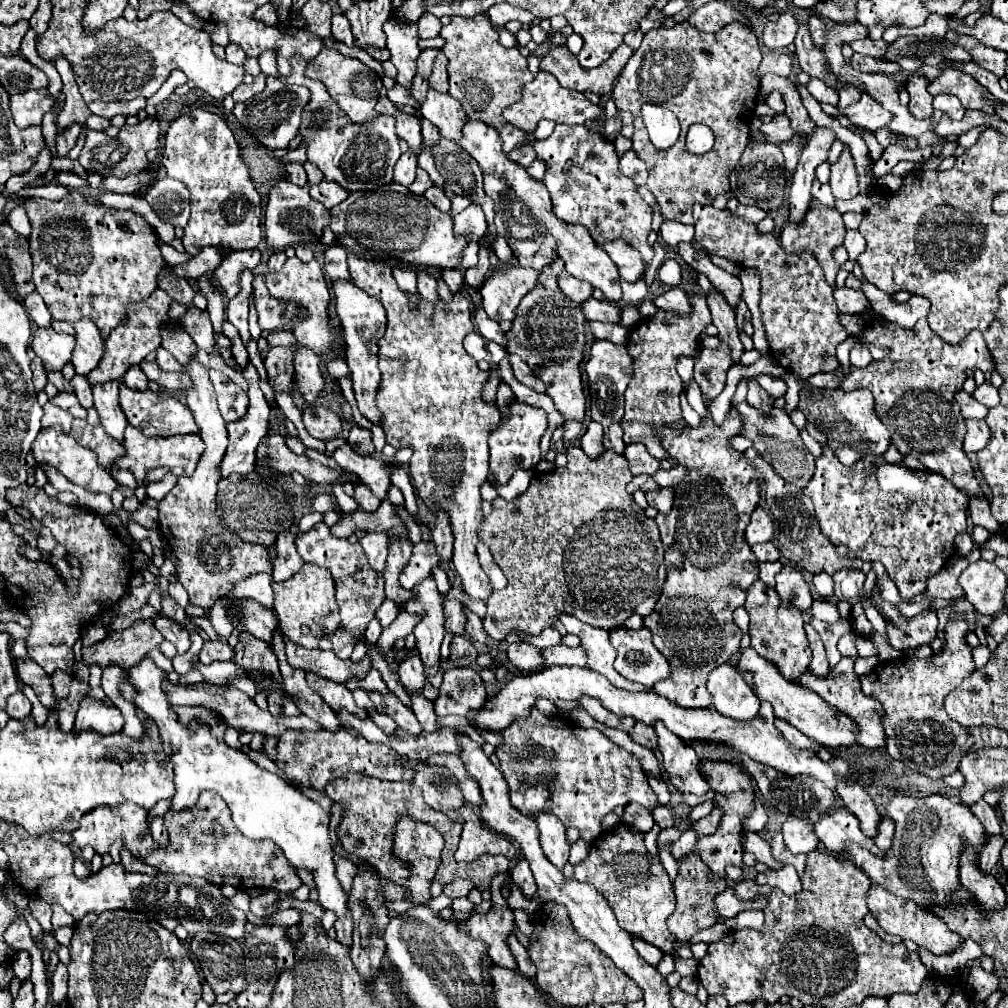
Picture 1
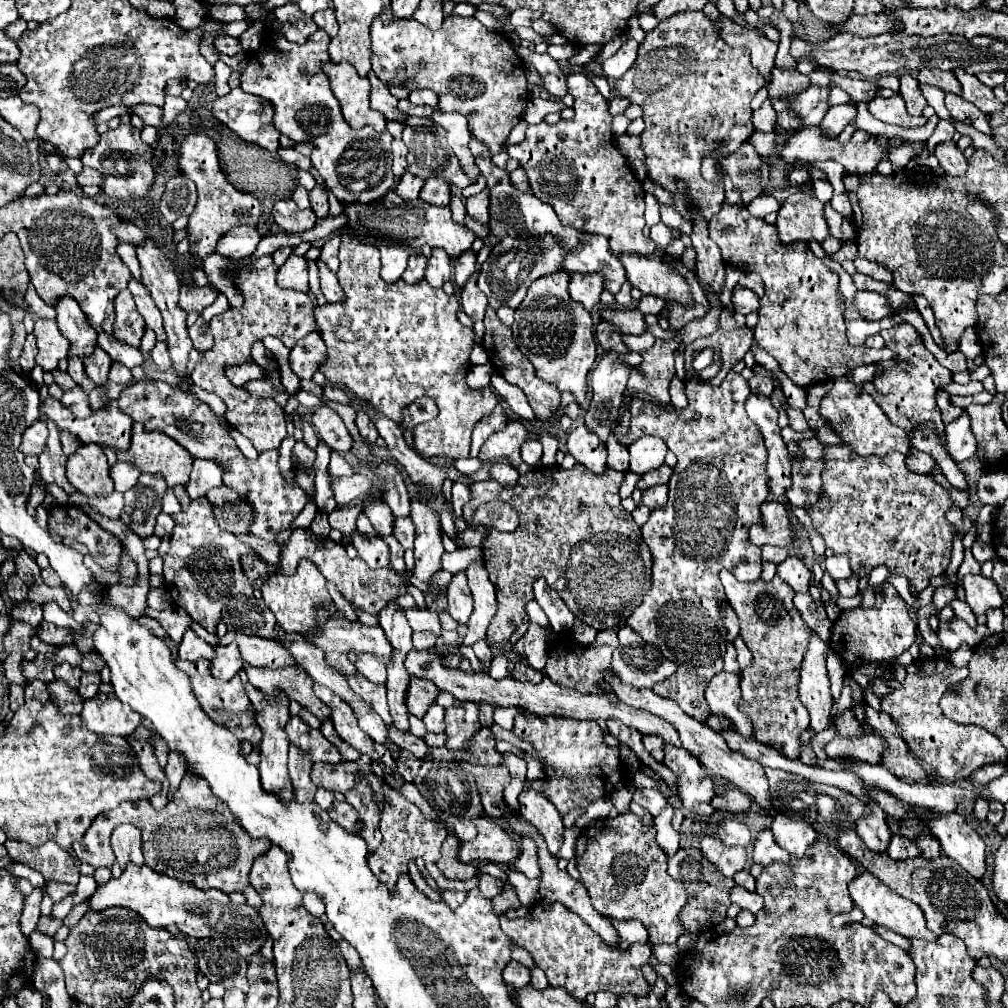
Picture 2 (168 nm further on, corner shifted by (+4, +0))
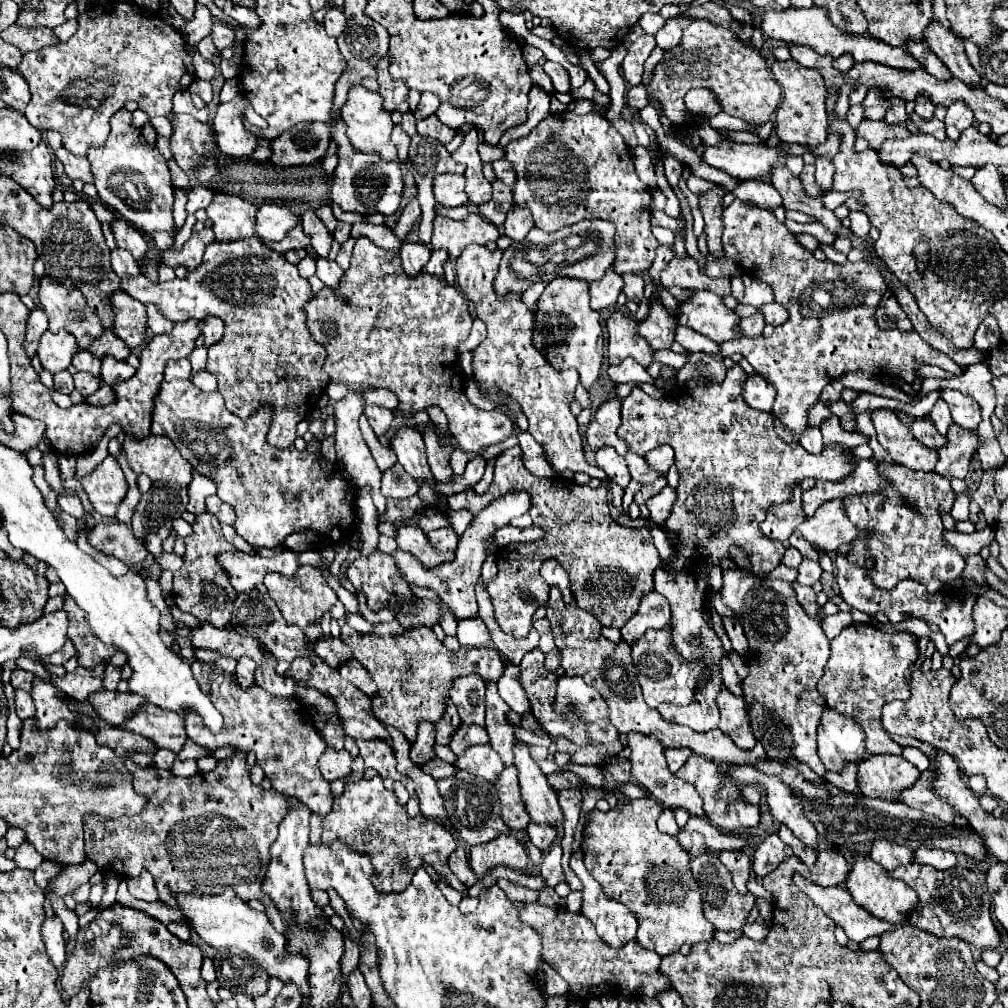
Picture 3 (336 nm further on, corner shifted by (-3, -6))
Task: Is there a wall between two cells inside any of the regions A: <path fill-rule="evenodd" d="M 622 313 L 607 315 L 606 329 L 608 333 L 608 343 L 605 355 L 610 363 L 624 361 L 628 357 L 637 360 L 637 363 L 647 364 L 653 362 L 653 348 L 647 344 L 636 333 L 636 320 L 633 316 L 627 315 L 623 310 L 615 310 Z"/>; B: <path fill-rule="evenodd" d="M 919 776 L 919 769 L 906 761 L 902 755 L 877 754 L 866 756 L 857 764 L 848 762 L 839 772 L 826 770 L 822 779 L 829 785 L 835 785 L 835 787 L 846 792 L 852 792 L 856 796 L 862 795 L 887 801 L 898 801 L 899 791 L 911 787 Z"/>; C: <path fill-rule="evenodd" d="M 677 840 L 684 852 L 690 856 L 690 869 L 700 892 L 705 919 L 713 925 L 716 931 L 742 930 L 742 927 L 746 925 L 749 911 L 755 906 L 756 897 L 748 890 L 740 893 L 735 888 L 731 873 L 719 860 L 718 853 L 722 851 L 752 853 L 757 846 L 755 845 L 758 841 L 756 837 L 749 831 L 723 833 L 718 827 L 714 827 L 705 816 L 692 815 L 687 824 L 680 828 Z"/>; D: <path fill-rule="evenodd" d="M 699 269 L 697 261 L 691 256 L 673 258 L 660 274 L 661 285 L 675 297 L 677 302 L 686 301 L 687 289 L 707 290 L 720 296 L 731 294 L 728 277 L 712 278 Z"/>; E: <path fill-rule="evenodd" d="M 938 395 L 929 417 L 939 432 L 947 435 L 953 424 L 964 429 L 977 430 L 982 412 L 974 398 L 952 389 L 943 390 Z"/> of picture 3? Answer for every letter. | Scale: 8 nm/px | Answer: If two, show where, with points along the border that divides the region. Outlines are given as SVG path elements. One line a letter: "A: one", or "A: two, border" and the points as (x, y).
A: one
B: two, border (856, 764), (854, 781), (861, 794)
C: two, border (717, 854), (703, 852), (690, 858)
D: one
E: two, border (939, 397), (948, 407), (954, 423)

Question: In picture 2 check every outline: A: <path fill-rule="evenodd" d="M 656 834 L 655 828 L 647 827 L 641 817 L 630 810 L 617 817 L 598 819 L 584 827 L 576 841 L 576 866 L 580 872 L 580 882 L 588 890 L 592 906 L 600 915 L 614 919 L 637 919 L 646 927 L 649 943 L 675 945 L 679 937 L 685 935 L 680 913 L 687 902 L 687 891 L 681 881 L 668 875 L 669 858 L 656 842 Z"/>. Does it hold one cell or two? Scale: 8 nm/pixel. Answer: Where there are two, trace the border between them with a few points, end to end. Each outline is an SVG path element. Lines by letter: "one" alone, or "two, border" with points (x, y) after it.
A: one

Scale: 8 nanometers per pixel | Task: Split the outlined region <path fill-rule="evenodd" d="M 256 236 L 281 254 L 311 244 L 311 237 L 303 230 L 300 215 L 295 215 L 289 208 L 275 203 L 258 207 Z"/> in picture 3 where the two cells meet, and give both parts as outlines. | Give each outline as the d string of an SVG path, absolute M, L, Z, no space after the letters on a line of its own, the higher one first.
M267 203L258 207L256 214L256 236L265 244L280 241L292 229L295 224L300 223L300 215L275 203Z
M302 222L295 224L292 229L288 229L287 234L280 241L270 244L270 248L278 253L284 254L286 251L297 248L305 248L311 244L311 237L305 234Z

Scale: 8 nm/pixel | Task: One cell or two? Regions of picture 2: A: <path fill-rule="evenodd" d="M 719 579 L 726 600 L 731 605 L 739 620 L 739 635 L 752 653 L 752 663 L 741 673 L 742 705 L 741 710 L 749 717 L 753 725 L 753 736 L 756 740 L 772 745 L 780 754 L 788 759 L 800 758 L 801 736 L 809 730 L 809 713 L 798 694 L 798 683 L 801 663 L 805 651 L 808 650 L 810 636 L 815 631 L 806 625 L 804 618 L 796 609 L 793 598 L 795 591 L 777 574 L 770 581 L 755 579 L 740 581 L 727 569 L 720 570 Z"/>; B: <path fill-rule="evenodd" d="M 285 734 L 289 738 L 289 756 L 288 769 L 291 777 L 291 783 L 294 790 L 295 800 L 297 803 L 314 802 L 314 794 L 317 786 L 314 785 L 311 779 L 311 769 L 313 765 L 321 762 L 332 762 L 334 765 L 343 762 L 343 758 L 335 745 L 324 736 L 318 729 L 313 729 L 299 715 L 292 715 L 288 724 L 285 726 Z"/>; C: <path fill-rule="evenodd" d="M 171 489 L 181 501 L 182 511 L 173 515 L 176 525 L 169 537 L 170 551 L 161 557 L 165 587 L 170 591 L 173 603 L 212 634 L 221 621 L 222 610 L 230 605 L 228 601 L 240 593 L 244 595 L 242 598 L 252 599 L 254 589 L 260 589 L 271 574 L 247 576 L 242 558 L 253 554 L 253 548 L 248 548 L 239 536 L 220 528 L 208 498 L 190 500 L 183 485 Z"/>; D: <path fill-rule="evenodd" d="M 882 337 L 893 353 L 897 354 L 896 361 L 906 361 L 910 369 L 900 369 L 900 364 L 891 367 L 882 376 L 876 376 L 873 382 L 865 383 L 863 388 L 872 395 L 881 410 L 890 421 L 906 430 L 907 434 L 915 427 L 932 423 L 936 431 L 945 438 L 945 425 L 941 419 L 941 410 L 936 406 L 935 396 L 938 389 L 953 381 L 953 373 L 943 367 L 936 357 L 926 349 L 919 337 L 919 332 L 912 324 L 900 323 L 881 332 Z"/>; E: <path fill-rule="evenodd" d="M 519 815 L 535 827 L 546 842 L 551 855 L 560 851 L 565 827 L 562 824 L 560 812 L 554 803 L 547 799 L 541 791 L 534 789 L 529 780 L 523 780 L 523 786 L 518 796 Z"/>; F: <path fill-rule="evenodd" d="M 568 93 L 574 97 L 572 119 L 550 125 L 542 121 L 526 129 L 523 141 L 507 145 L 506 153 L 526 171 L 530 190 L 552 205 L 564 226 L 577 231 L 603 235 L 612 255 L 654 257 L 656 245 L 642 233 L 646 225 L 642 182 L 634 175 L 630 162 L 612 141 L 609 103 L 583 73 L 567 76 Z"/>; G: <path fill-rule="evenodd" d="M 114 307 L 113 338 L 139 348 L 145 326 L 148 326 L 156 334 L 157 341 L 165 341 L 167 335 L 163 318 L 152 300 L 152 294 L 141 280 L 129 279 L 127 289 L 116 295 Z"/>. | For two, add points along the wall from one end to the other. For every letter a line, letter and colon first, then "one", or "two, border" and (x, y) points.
A: one
B: two, border (290, 745), (298, 746), (315, 763)
C: one
D: one
E: one
F: one
G: two, border (127, 288), (136, 307), (145, 325)

